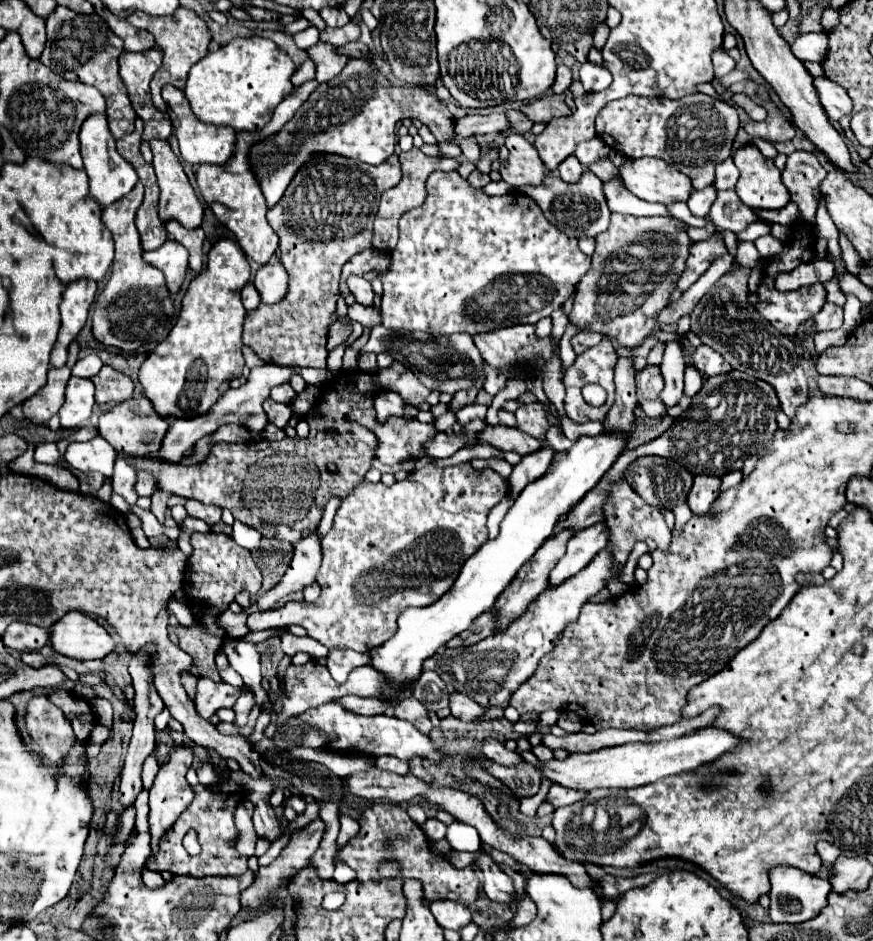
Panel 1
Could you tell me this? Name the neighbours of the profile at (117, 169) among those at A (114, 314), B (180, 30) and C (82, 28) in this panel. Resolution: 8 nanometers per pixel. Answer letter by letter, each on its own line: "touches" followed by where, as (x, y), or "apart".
A: touches (121, 196)
B: apart
C: touches (108, 126)

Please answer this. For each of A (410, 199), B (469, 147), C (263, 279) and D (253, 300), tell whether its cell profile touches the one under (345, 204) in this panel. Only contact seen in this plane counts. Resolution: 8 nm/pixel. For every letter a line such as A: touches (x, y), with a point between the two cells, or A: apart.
A: touches (382, 193)
B: apart
C: touches (287, 283)
D: touches (253, 308)

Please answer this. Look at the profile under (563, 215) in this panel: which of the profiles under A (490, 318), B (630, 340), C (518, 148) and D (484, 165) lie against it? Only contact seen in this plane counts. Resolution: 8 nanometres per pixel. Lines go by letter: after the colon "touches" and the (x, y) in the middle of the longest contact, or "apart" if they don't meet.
A: touches (544, 214)
B: touches (607, 227)
C: touches (533, 184)
D: apart

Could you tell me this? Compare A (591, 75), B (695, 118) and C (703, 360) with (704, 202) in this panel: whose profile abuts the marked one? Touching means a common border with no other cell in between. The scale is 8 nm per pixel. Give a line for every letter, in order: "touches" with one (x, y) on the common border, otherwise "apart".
A: apart
B: touches (704, 187)
C: apart

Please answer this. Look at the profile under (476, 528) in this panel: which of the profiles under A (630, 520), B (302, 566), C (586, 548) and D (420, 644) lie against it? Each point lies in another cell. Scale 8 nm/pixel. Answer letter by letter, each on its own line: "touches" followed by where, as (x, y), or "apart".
A: apart
B: touches (321, 558)
C: apart
D: touches (428, 604)

